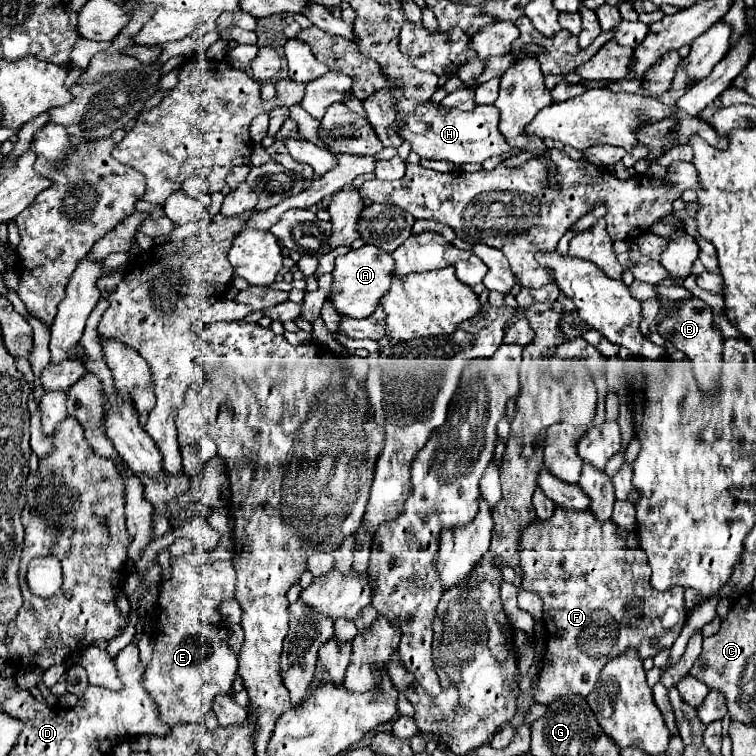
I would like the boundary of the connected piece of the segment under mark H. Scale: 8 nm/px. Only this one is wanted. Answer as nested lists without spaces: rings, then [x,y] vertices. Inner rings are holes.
[[[433,103],[419,105],[401,125],[399,135],[407,139],[413,151],[425,159],[445,159],[455,165],[483,163],[493,155],[519,155],[521,149],[511,147],[499,131],[499,109],[495,105],[477,105],[471,111],[439,111]]]

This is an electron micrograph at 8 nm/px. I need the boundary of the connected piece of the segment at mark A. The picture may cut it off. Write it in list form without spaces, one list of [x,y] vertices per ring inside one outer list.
[[[363,245],[361,249],[353,249],[343,257],[337,257],[333,269],[333,293],[331,301],[341,315],[349,315],[355,319],[363,319],[373,313],[379,305],[379,299],[389,291],[391,275],[395,273],[395,259],[387,255],[387,251],[375,245]]]

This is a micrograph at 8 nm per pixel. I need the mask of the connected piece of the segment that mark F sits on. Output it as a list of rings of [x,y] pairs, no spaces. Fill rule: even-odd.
[[[557,507],[551,519],[535,519],[531,527],[523,527],[519,553],[521,569],[525,573],[523,587],[539,593],[545,603],[543,623],[547,629],[547,649],[533,687],[535,703],[549,705],[563,695],[589,695],[607,661],[625,653],[629,647],[637,649],[641,659],[655,657],[663,647],[671,649],[687,621],[683,587],[673,587],[669,591],[653,589],[643,549],[627,549],[619,535],[619,527],[615,527],[611,519],[607,523],[599,523],[591,511],[567,511]]]

